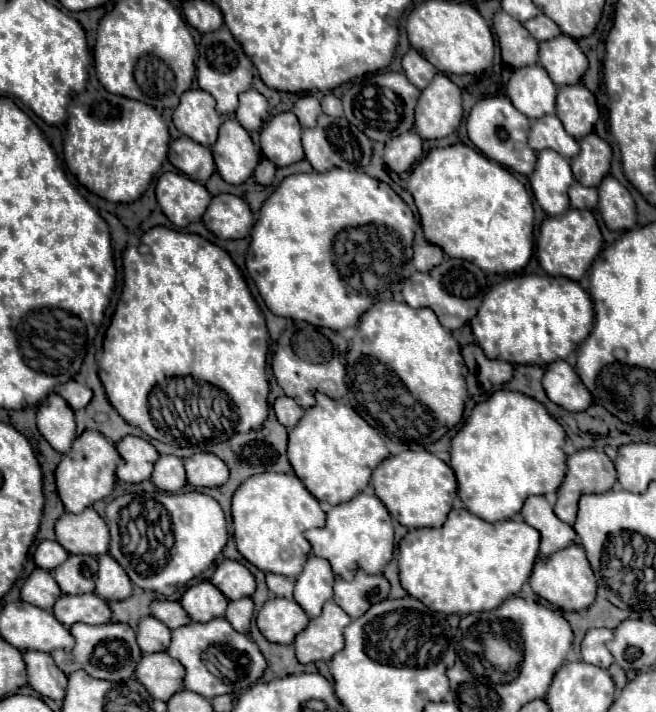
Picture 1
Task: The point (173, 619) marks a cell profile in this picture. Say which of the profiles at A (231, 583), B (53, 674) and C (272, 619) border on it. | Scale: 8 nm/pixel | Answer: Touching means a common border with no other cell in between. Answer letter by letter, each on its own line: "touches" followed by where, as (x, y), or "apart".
A: apart
B: apart
C: apart

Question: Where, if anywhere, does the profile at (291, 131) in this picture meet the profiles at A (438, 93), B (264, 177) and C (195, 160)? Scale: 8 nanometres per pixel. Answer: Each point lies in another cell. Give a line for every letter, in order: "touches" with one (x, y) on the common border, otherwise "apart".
A: apart
B: touches (269, 160)
C: apart

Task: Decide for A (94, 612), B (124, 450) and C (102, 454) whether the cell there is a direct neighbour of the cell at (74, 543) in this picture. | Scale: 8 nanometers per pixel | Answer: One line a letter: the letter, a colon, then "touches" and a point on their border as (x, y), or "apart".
A: apart
B: apart
C: touches (79, 511)

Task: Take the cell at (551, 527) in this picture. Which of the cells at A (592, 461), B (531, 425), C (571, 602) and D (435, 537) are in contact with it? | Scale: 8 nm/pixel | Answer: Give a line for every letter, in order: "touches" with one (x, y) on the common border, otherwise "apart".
A: touches (558, 517)
B: touches (527, 497)
C: touches (558, 550)
D: touches (534, 529)

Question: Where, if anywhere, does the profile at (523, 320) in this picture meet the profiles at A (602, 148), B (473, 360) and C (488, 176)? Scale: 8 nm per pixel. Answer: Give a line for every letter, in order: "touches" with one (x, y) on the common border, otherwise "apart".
A: apart
B: touches (490, 358)
C: touches (514, 274)

